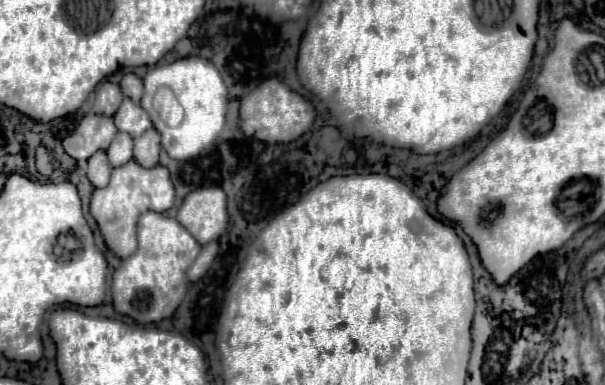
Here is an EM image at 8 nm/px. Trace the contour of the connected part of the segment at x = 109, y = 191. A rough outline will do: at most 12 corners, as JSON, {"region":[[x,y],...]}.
{"region":[[131,160],[93,190],[91,216],[107,248],[127,258],[143,210],[167,212],[165,166]]}

